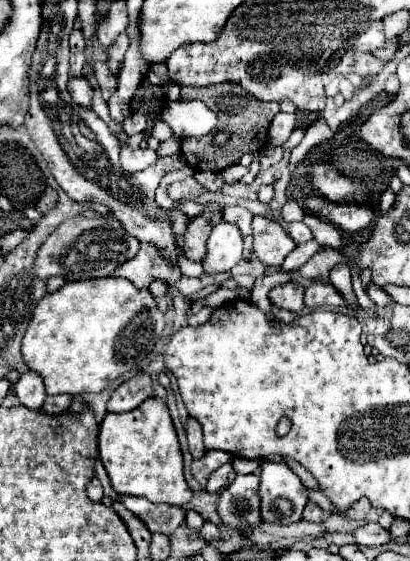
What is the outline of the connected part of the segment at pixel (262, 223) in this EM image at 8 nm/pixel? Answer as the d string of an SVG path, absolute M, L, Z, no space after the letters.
M263 215L253 217L253 249L265 265L279 267L285 257L295 249L291 237L279 223Z

